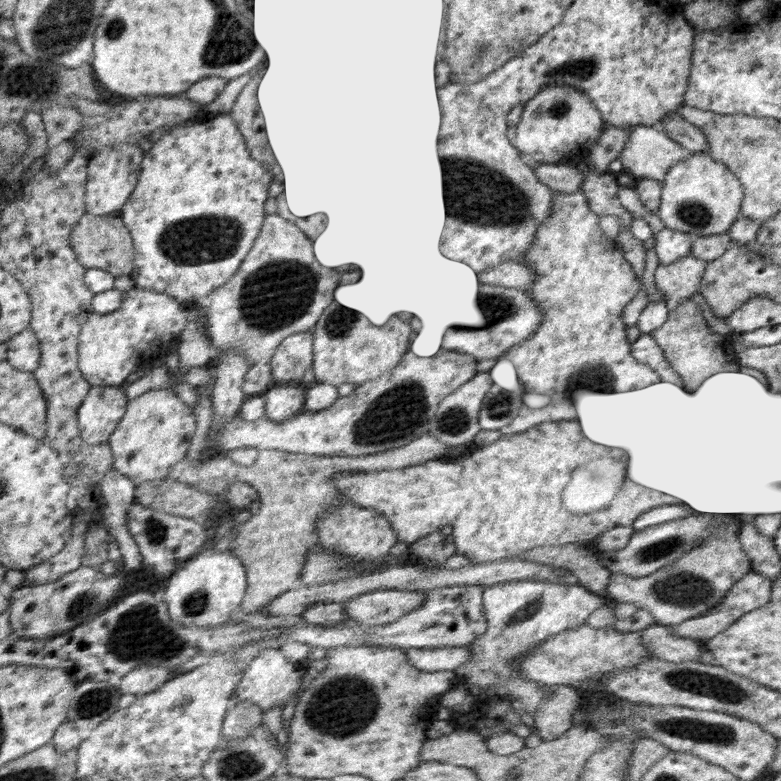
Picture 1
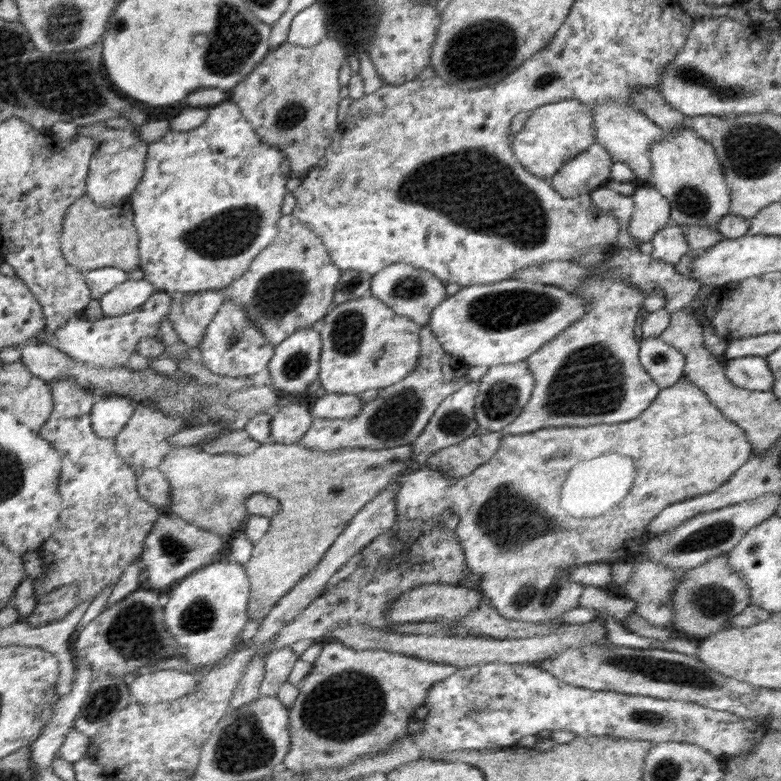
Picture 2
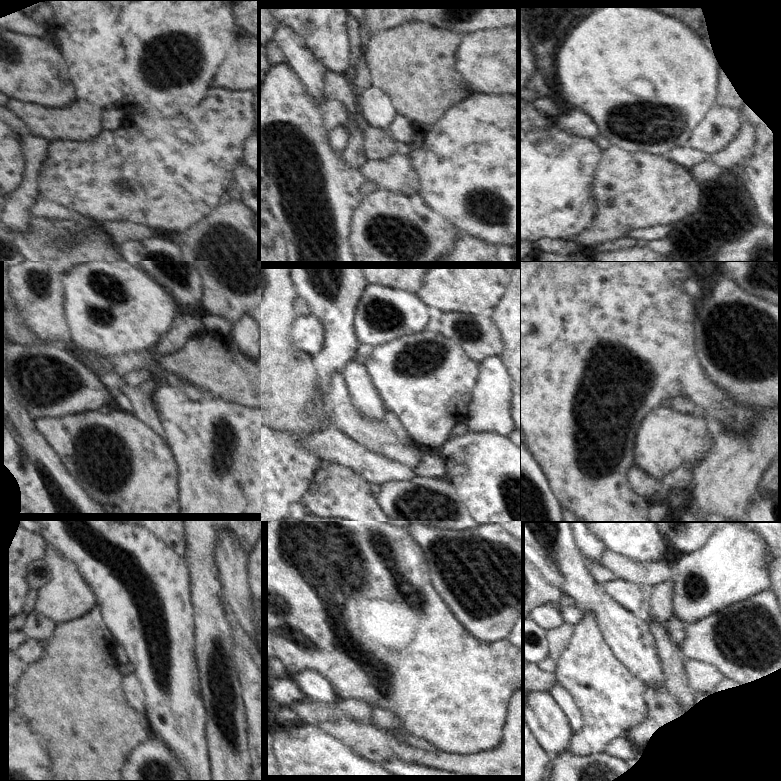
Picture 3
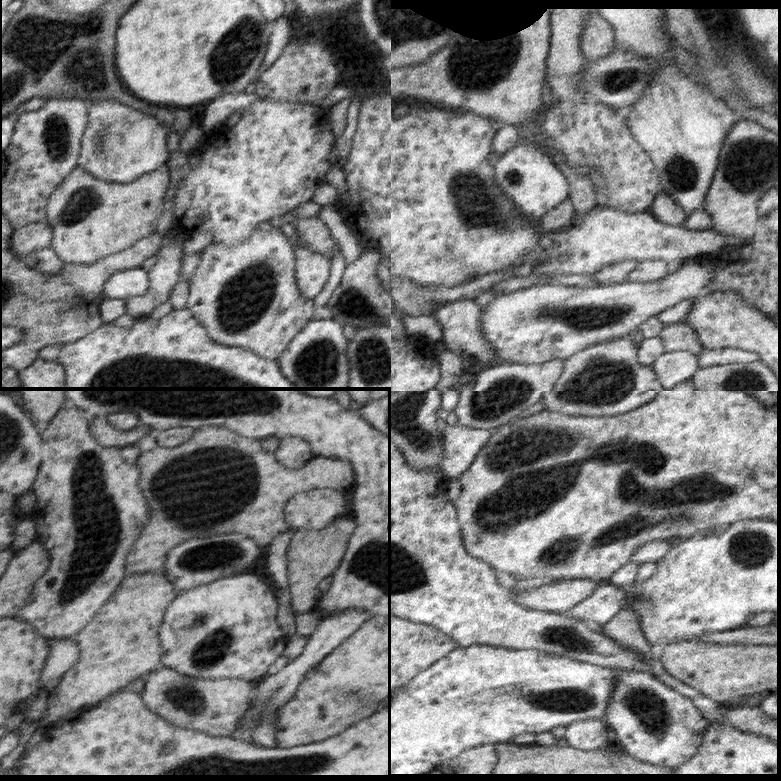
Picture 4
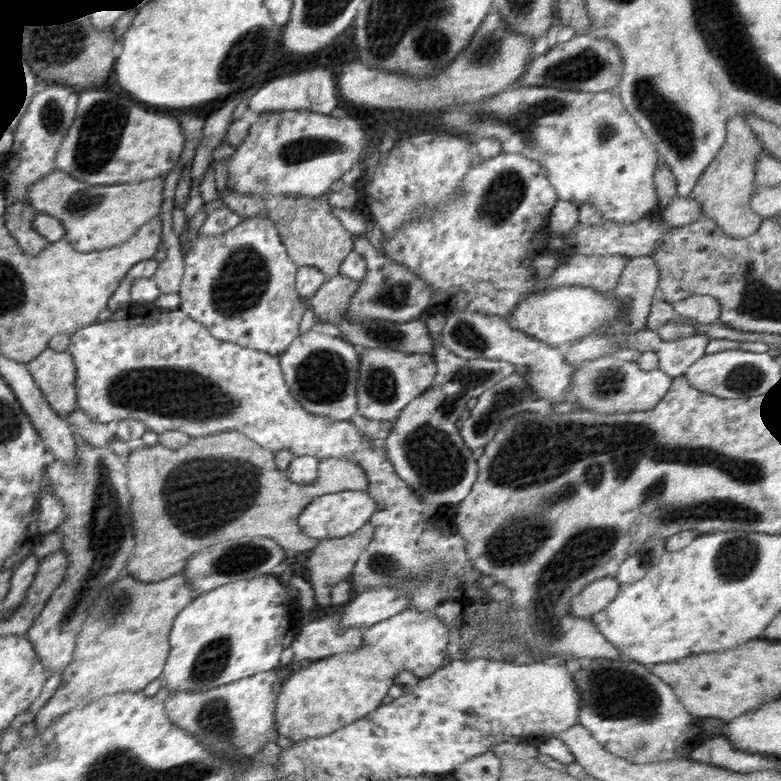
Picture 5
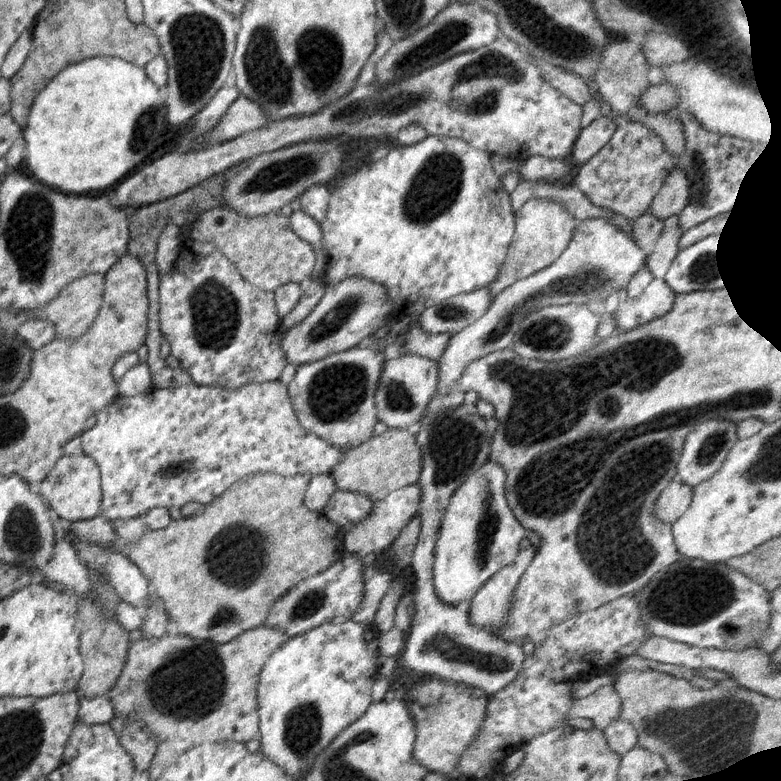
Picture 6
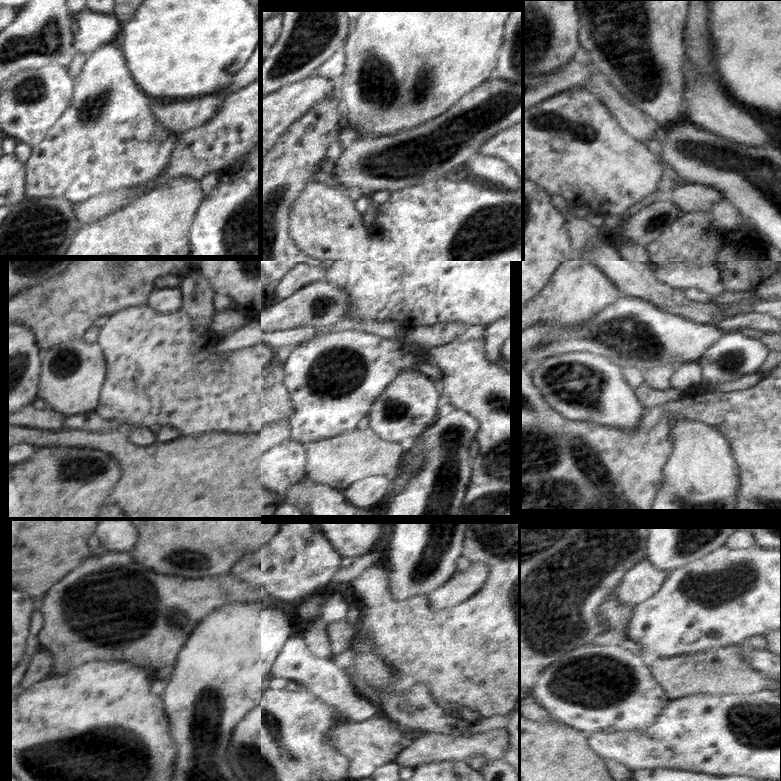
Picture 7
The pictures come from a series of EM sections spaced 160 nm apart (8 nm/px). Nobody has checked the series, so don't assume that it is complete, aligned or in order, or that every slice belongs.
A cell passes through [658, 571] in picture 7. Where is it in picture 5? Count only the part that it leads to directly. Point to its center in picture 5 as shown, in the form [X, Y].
[597, 596]

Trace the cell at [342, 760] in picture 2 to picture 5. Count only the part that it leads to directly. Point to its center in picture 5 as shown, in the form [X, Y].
[319, 699]

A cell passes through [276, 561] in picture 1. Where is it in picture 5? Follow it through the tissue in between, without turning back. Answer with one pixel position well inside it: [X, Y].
[228, 488]

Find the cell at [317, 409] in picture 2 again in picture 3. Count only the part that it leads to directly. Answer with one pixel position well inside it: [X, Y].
[364, 398]

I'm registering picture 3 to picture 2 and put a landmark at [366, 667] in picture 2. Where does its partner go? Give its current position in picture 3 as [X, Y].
[140, 462]

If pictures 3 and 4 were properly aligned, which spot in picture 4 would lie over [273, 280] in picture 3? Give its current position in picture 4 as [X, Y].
[229, 450]

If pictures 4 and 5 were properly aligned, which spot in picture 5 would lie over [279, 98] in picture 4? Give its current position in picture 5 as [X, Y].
[284, 98]

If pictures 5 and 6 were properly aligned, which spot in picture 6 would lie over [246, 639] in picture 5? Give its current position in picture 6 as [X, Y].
[332, 682]

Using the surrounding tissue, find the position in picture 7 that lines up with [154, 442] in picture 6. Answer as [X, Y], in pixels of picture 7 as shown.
[159, 361]

